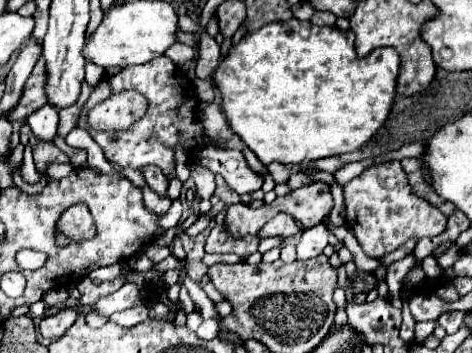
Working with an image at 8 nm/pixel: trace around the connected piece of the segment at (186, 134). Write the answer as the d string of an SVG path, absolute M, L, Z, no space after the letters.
M161 55L159 59L151 59L149 63L143 63L143 65L125 67L119 75L111 75L107 81L103 81L103 87L107 89L107 95L135 89L149 103L145 115L139 121L135 121L133 127L127 131L119 131L119 133L109 133L109 131L105 133L105 131L95 131L95 129L89 131L95 143L103 149L105 157L111 163L119 167L133 167L133 169L157 165L167 177L175 177L175 145L181 143L189 155L195 155L197 149L209 143L215 145L217 149L227 149L225 141L209 139L201 119L195 119L195 109L197 109L199 99L195 95L193 83L165 55Z

